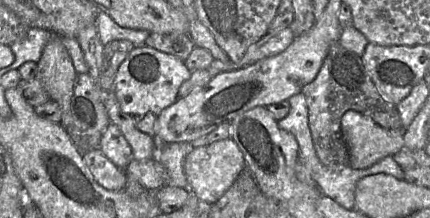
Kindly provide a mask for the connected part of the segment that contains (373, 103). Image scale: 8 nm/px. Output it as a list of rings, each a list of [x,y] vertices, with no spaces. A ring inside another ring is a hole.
[[[339,41],[331,44],[317,76],[303,87],[301,93],[306,98],[308,125],[315,152],[319,160],[333,171],[349,165],[349,150],[341,132],[341,118],[347,111],[354,110],[370,117],[385,129],[403,129],[396,105],[377,91],[361,56],[345,49]]]

